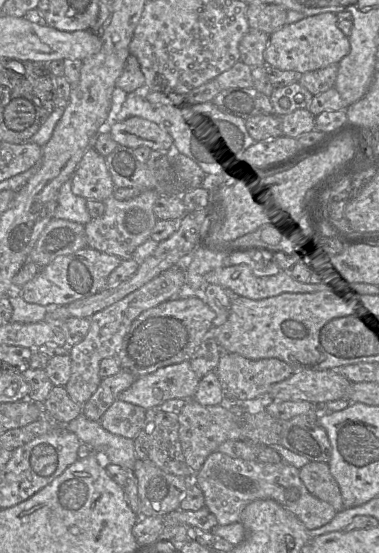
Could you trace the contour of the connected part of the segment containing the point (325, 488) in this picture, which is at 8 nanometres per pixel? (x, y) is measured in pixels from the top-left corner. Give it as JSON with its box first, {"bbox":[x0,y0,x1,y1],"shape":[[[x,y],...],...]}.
{"bbox":[299,461,346,512],"shape":[[[309,461],[299,469],[299,476],[312,495],[331,504],[337,512],[346,509],[339,485],[327,463]]]}

